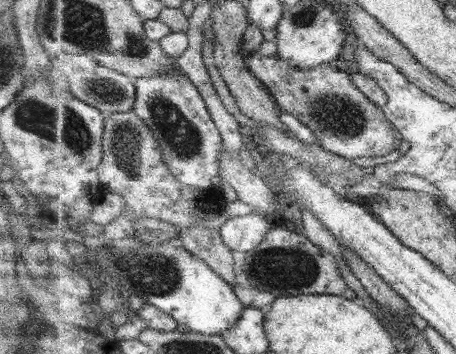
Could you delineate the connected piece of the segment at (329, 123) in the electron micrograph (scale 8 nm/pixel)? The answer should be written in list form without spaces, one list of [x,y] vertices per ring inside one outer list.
[[[260,51],[246,55],[245,60],[249,71],[264,83],[282,111],[295,115],[306,127],[310,127],[324,149],[353,160],[388,155],[404,141],[383,109],[372,103],[352,82],[350,73],[330,64],[298,70],[283,59],[275,55],[264,56]]]

